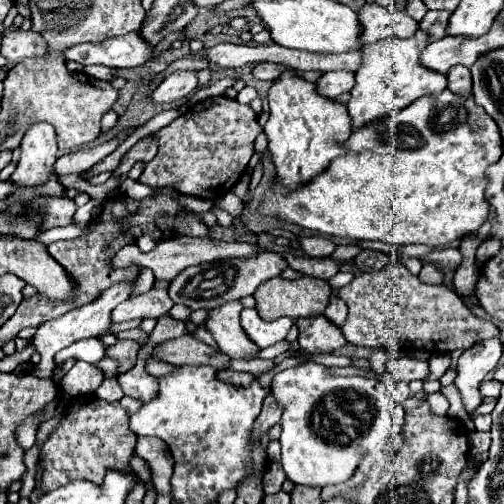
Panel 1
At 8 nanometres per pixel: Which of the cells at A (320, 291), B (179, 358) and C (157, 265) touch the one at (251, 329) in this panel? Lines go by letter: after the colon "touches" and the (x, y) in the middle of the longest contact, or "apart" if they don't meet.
A: touches (274, 319)
B: apart
C: apart

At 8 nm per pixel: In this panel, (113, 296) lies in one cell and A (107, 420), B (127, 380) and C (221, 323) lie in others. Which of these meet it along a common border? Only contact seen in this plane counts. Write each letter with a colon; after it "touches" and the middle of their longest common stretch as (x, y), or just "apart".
A: apart
B: apart
C: apart

